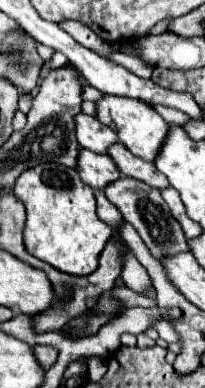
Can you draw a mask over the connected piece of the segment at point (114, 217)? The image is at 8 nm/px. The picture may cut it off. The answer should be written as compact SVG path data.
M97 191L97 215L105 223L109 223L113 227L113 231L117 233L117 227L123 219L121 219L121 213L117 211L117 207L113 207L113 203L105 197L103 191Z

